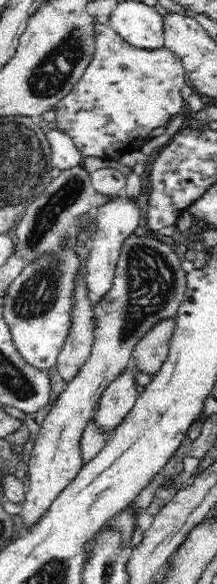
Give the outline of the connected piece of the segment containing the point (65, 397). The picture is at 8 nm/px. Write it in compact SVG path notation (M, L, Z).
M134 233L126 238L120 250L120 256L116 264L115 278L112 289L104 296L103 300L94 306L94 342L91 356L74 376L72 382L68 382L58 394L52 410L48 412L39 430L34 443L33 450L28 462L29 481L26 484L26 498L16 509L23 517L23 522L28 528L34 526L44 514L48 512L56 497L76 478L84 465L80 440L82 432L87 427L90 419L93 418L96 404L99 402L102 393L108 388L112 381L124 373L132 363L131 357L134 348L140 340L158 325L161 321L174 318L179 310L180 304L184 302L187 292L187 273L182 269L181 259L178 257L178 248L170 246L156 238L136 236Z

